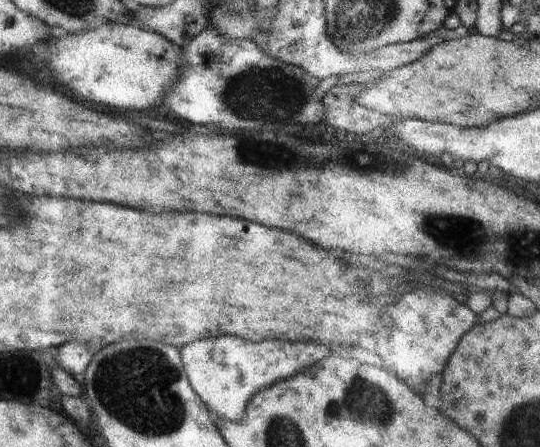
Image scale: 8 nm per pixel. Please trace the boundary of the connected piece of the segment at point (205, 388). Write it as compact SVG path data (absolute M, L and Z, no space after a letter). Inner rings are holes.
M238 337L198 339L180 349L182 365L188 381L198 397L208 406L217 419L238 421L244 415L248 400L259 390L282 377L294 375L302 367L310 367L316 361L330 355L330 349L322 343L284 343L262 341L250 343Z

